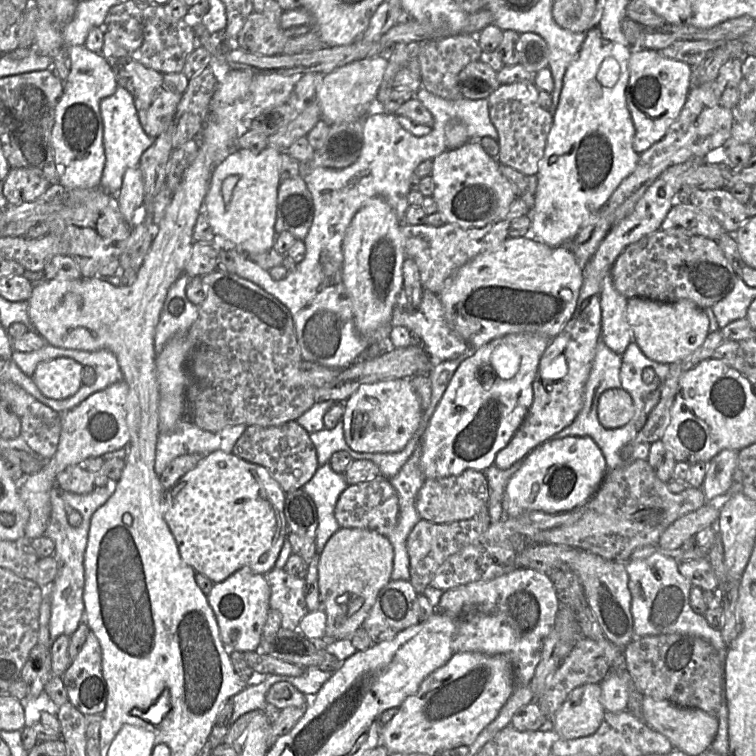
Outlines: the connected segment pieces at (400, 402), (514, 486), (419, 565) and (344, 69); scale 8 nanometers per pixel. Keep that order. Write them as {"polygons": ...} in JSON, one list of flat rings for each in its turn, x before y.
{"polygons":[[[409,378,361,385,344,402,342,419,345,441,357,452,398,452,418,430,423,412]],[[568,436,550,439,528,453,520,468,509,479,502,499,507,517,518,517,527,510,555,513,575,509,585,504,596,492,608,471,603,452,589,436]],[[485,507,473,517,449,523,433,523,420,519,407,538,409,554,410,583,415,591,424,593,440,565,452,554,478,539,490,526,488,508]],[[377,55,351,62,324,74,316,93,322,119,329,124,336,124,365,118,369,114,370,105,377,97,387,66,388,60]]]}

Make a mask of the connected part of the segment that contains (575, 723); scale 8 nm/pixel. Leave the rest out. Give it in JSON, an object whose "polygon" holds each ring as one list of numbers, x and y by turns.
{"polygon":[[584,684,573,689,552,716,554,731,563,739,594,734,603,720,600,684]]}

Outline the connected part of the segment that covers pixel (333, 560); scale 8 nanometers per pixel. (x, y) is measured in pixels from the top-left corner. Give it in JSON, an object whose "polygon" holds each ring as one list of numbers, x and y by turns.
{"polygon":[[339,528,330,537,318,563,319,599,327,616,326,645,350,637,362,626,378,592,391,580,393,557,389,539,373,530]]}

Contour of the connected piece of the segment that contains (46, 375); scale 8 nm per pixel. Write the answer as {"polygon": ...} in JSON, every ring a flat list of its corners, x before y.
{"polygon":[[70,357,51,358,37,364,32,379,44,396,64,399,81,386,82,368,82,364]]}

